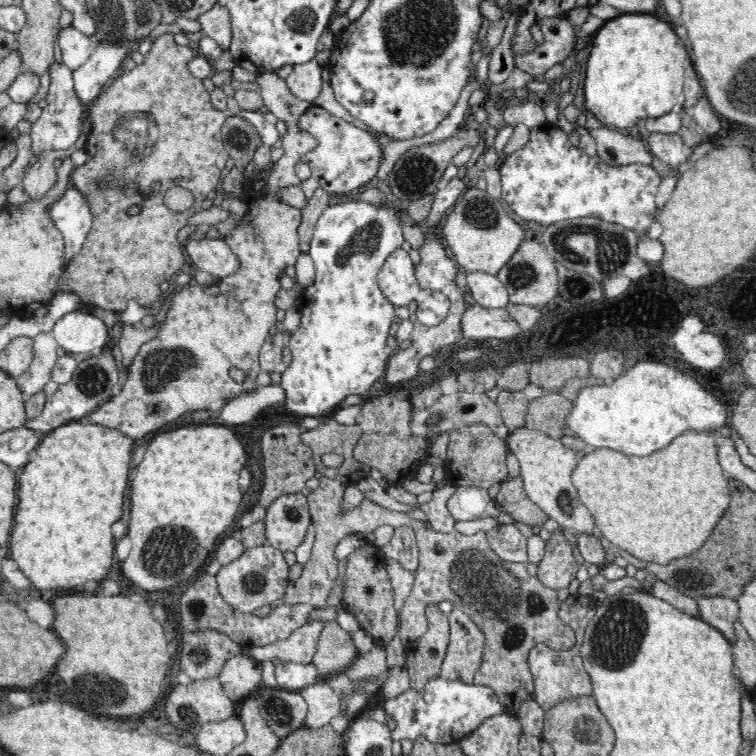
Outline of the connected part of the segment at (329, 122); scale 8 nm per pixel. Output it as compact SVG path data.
M311 105L297 122L316 138L313 149L301 154L300 162L308 164L311 177L328 191L338 195L352 194L368 183L377 183L376 173L382 158L382 145L368 131L352 125L324 108Z

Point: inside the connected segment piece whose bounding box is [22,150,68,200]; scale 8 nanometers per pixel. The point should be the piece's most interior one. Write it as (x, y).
(42, 174)

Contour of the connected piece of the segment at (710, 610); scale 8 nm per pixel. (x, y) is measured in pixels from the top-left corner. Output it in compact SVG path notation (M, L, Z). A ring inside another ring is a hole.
M712 595L698 597L697 605L701 619L716 627L728 641L734 638L734 621L739 621L737 605L734 599L728 599L724 595Z

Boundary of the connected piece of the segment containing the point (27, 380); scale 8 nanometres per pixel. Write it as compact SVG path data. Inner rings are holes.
M40 333L33 339L33 359L28 370L17 378L17 385L24 396L43 390L51 379L52 368L58 360L58 344L51 333Z

